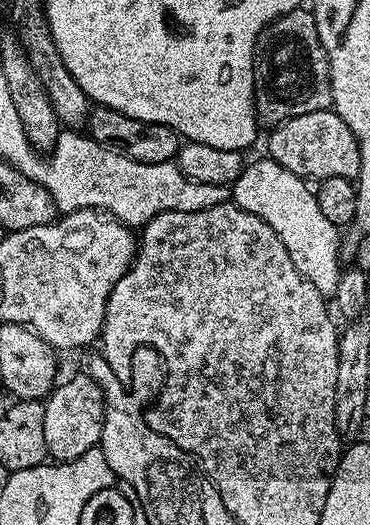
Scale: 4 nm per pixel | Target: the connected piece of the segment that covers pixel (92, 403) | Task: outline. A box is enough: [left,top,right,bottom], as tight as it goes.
[44,373,105,460]

